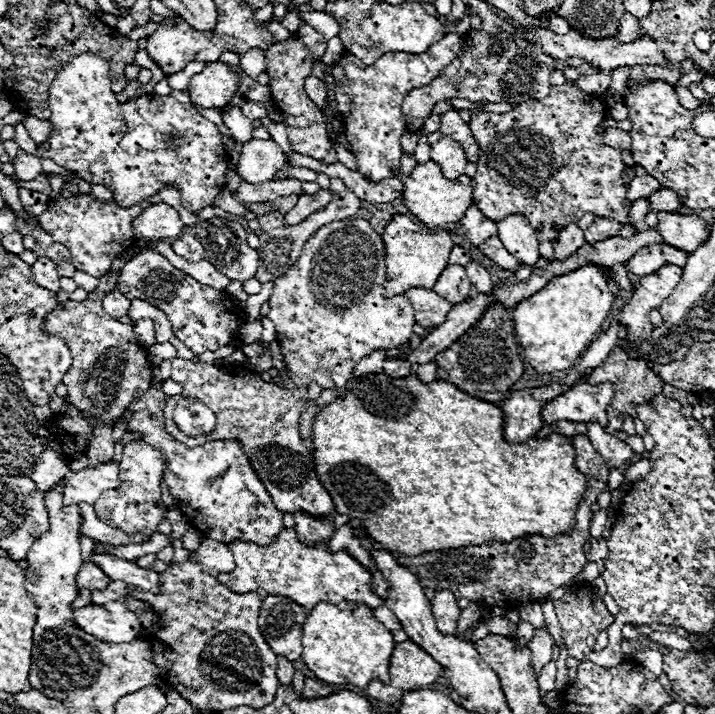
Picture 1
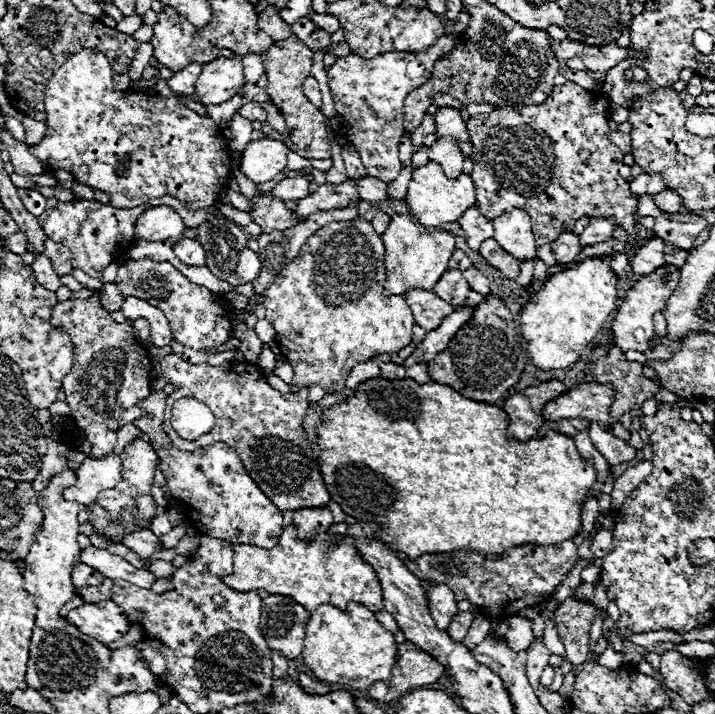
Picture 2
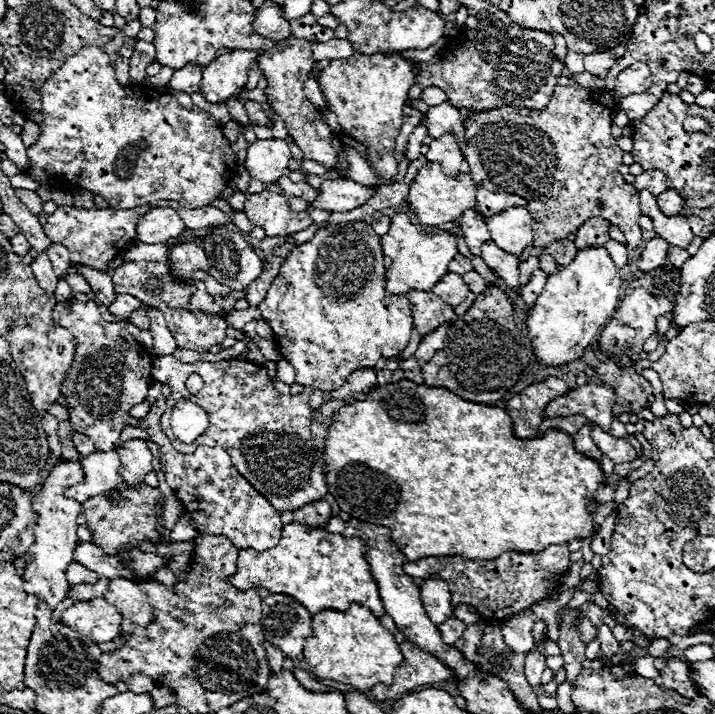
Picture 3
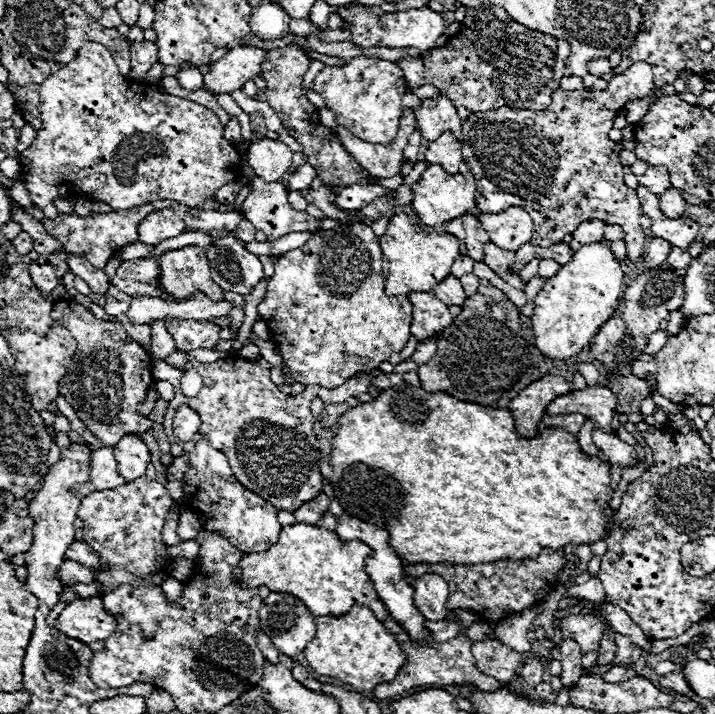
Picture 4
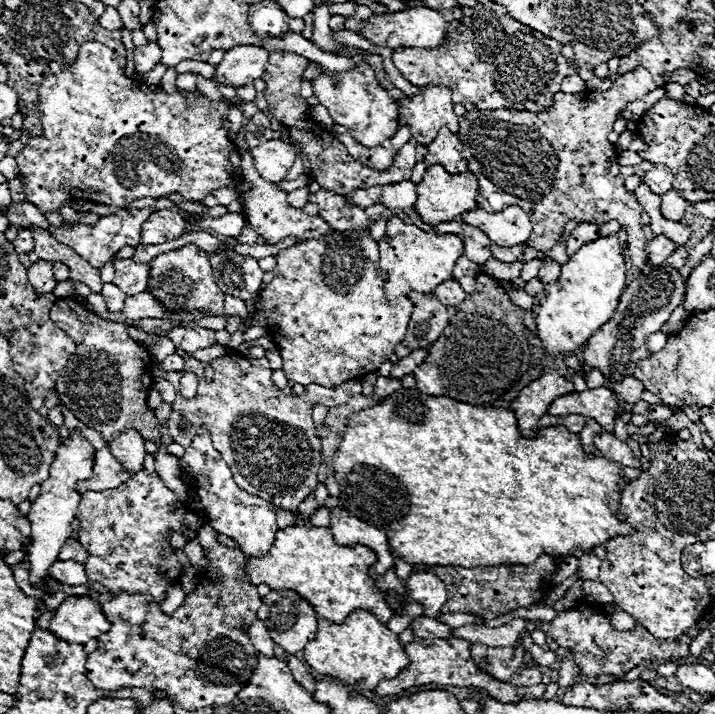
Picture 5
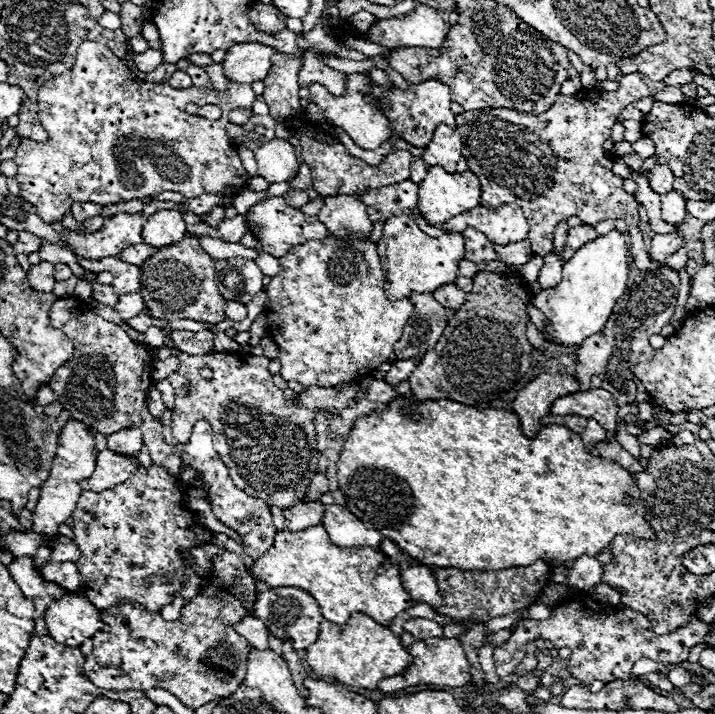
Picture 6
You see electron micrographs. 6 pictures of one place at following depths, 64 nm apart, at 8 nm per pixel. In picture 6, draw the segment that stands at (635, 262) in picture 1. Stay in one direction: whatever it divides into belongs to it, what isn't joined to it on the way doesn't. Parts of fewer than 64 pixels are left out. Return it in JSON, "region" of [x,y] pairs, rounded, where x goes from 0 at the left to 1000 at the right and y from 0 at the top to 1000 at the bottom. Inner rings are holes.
{"region":[[[948,322],[948,328],[917,328],[912,333],[912,342],[909,342],[906,353],[912,356],[915,367],[929,370],[931,361],[937,356],[943,356],[951,345],[954,345],[954,325],[951,322]]]}

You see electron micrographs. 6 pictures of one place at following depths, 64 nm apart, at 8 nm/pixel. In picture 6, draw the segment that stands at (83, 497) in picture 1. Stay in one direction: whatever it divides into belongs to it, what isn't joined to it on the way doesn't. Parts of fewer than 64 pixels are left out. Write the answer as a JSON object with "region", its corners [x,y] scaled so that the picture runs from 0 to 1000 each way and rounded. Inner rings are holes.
{"region":[[[143,630],[134,641],[131,664],[123,672],[115,672],[112,681],[115,686],[129,686],[129,689],[151,686],[162,678],[176,675],[190,655],[193,655],[193,647],[185,644],[182,639],[168,639],[154,630]]]}

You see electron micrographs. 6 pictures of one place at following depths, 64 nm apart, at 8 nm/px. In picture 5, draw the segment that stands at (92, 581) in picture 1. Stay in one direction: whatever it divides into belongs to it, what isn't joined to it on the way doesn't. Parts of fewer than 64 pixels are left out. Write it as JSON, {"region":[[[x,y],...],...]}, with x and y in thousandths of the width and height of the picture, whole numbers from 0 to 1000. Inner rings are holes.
{"region":[[[78,787],[70,796],[70,810],[95,818],[95,821],[109,821],[109,818],[123,818],[123,807],[117,793],[106,793],[106,787]]]}

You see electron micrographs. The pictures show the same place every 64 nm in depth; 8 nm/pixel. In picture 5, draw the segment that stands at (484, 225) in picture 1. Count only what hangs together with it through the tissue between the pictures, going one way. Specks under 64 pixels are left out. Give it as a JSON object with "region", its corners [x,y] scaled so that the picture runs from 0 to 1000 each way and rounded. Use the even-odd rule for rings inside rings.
{"region":[[[646,314],[649,328],[646,328],[646,339],[649,339],[649,359],[666,370],[677,370],[688,356],[685,356],[685,336],[683,331],[669,322],[666,317],[657,314]]]}

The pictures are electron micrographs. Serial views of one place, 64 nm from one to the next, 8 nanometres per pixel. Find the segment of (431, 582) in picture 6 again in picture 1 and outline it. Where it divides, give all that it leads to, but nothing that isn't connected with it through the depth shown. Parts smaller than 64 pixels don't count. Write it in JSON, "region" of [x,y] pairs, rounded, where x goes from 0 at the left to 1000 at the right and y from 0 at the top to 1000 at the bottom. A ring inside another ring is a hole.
{"region":[[[627,826],[607,829],[604,860],[607,860],[610,877],[618,888],[638,891],[638,871],[641,871],[641,863],[643,863],[643,852],[641,852],[632,829],[627,829]]]}

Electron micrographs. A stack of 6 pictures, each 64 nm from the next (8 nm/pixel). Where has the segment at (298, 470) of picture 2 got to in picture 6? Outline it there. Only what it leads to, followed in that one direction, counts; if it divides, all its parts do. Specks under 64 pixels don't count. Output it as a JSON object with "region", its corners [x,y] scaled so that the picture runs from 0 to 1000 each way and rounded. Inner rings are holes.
{"region":[[[249,496],[252,515],[235,527],[235,535],[243,541],[246,560],[241,571],[241,611],[260,622],[269,599],[277,588],[291,588],[299,605],[299,622],[302,633],[308,636],[308,644],[322,658],[322,669],[327,678],[341,686],[344,692],[355,697],[366,697],[369,703],[378,703],[378,709],[389,709],[394,714],[414,709],[422,703],[422,697],[431,689],[431,678],[436,672],[436,664],[445,658],[445,611],[439,602],[439,583],[445,571],[470,571],[478,574],[487,569],[492,557],[501,552],[501,538],[487,535],[476,538],[473,543],[428,543],[417,560],[397,557],[394,546],[380,538],[380,524],[375,518],[375,501],[372,499],[344,499],[344,496],[299,496],[299,499],[280,499],[269,501],[266,496]],[[283,515],[294,515],[299,521],[297,532],[283,529]],[[266,535],[266,552],[257,552],[257,538]]]}

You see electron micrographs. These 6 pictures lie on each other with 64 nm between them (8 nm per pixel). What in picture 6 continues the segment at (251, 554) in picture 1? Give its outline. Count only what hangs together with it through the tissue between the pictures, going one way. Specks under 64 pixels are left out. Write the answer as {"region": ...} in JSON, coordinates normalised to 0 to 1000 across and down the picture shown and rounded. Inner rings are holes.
{"region":[[[434,737],[417,745],[386,745],[383,762],[366,782],[355,784],[355,793],[347,798],[355,810],[375,818],[378,824],[414,821],[428,826],[448,849],[448,860],[473,877],[481,877],[495,857],[509,857],[543,880],[551,863],[579,846],[559,815],[554,790],[545,784],[537,787],[537,776],[523,768],[481,768],[464,762],[453,737]]]}

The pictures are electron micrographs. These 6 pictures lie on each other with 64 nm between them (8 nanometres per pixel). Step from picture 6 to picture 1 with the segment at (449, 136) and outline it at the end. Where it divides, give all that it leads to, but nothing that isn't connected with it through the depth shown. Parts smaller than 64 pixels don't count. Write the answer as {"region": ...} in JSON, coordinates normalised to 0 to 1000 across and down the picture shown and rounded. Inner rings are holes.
{"region":[[[627,190],[615,193],[613,199],[604,202],[604,213],[601,213],[604,224],[618,235],[624,249],[641,249],[649,244],[649,235],[655,230],[649,210],[643,207],[643,202]]]}

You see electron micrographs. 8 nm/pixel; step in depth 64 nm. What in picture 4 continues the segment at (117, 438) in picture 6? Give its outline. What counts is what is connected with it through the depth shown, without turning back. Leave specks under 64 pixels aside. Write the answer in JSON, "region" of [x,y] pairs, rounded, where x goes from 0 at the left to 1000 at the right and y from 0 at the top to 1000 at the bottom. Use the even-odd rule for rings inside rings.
{"region":[[[190,608],[171,611],[168,619],[159,625],[159,639],[165,644],[165,658],[176,669],[176,675],[201,667],[210,647],[210,630]]]}

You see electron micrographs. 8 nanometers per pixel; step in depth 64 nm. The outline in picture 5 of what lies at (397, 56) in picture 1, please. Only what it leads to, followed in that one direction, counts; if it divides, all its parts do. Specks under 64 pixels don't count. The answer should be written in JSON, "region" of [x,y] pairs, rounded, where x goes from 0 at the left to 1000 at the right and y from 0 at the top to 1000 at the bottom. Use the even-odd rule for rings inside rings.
{"region":[[[501,87],[498,98],[484,98],[481,104],[453,98],[436,112],[439,134],[462,157],[470,174],[481,176],[492,193],[509,204],[529,204],[548,193],[557,182],[557,143],[545,134],[540,123],[526,112],[526,101],[515,87]]]}

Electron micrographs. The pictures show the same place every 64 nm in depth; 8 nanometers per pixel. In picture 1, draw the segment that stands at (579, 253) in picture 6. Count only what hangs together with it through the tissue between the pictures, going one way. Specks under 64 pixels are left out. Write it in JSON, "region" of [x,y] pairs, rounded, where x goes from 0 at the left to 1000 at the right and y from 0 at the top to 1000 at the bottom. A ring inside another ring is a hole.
{"region":[[[814,373],[803,381],[772,389],[755,409],[730,420],[716,440],[736,507],[741,507],[752,524],[797,515],[839,465],[856,423],[859,415],[836,373]]]}

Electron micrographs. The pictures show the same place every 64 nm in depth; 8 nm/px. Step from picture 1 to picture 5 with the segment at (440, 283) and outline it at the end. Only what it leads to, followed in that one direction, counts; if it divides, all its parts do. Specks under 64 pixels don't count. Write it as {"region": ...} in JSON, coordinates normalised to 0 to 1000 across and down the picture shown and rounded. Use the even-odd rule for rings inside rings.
{"region":[[[629,389],[627,395],[618,395],[615,401],[610,401],[610,406],[604,409],[621,429],[641,429],[646,420],[652,420],[652,409],[643,403],[641,392]]]}

